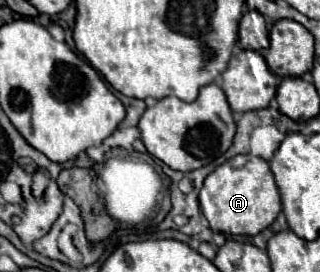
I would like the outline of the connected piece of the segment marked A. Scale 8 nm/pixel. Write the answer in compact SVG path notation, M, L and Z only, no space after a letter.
M237 154L217 166L203 182L199 204L211 230L245 236L259 234L281 212L281 198L269 162L251 154Z

